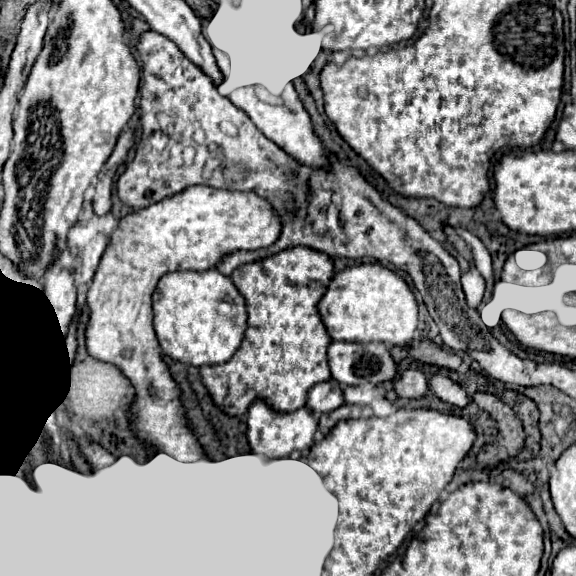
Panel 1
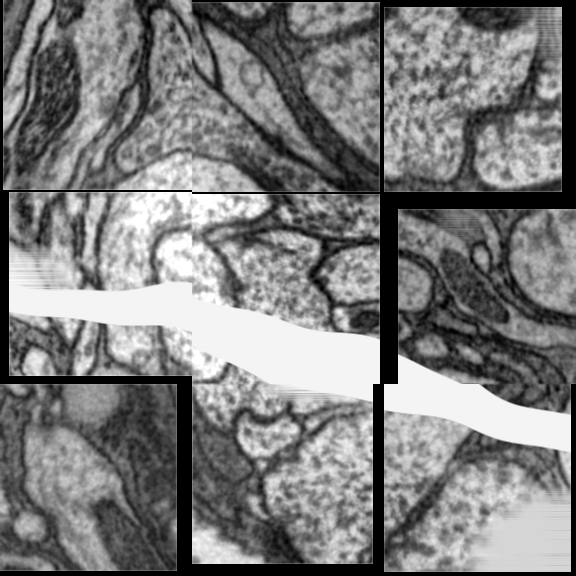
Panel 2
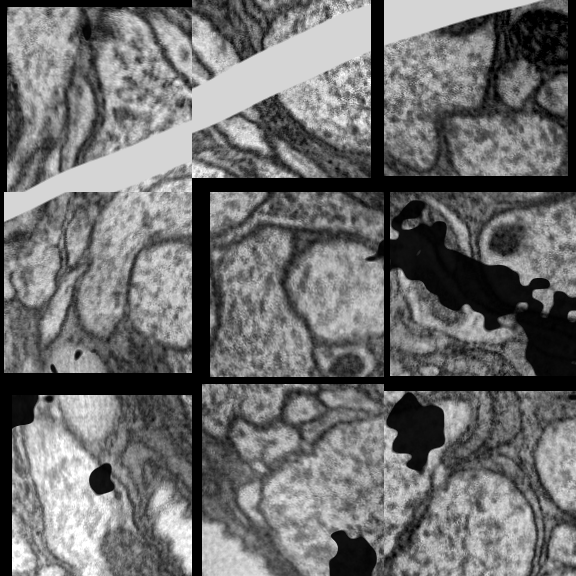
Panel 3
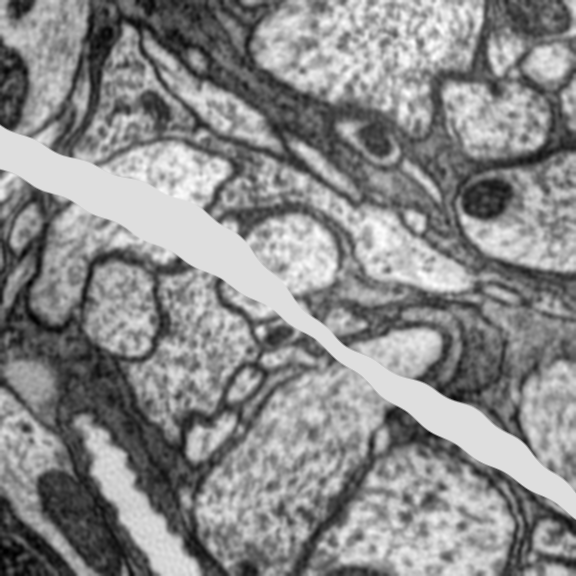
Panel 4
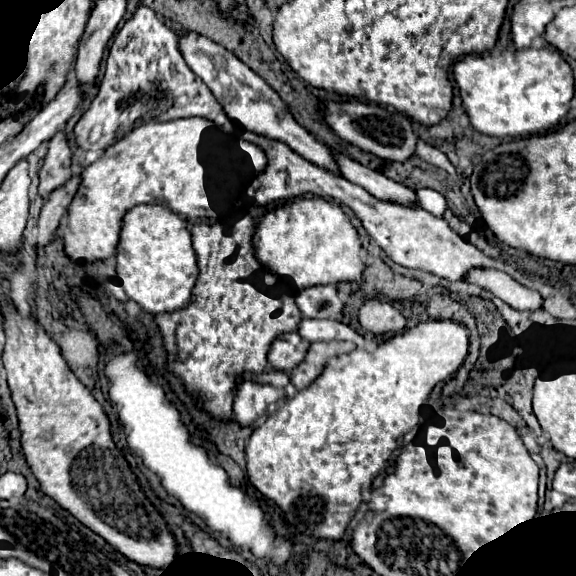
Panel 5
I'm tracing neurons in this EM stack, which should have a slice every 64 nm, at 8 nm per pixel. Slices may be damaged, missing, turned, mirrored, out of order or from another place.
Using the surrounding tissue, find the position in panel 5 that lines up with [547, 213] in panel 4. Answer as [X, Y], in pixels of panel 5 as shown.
[560, 191]

